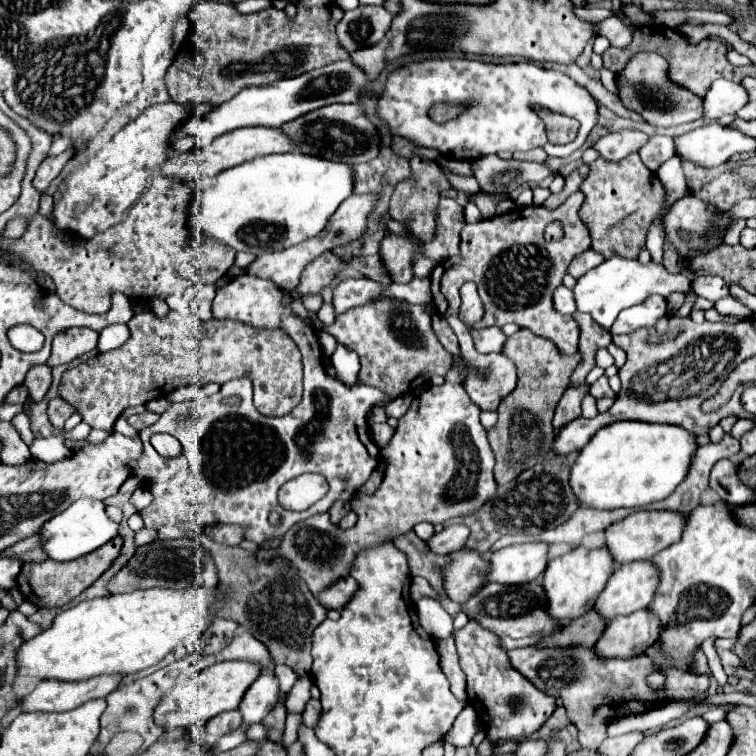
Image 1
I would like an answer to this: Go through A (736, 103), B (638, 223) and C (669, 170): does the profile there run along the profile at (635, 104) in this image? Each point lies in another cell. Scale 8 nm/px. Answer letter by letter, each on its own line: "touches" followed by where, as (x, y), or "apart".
A: touches (702, 107)
B: apart
C: apart

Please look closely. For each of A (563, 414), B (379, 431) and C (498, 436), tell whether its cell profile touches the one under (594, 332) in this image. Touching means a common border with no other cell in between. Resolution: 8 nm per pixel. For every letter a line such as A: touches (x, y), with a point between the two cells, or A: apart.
A: touches (576, 384)
B: apart
C: touches (575, 368)

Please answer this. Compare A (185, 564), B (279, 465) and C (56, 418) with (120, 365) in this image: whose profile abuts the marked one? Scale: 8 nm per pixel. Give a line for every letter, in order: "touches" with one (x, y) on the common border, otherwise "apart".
A: apart
B: touches (266, 330)
C: touches (68, 403)

